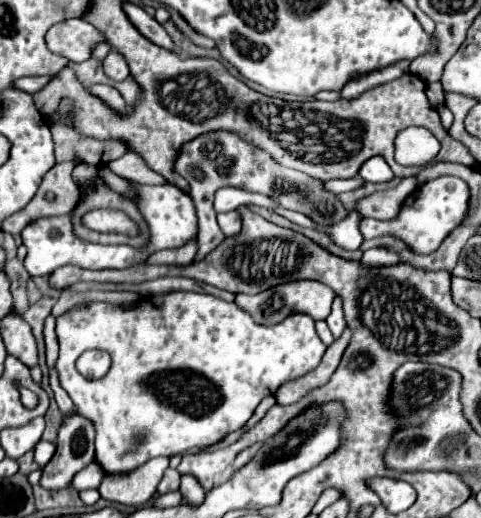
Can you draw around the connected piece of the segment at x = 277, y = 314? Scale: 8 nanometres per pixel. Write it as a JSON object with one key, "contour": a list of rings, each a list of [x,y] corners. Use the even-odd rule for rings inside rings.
{"contour":[[[301,279],[301,281],[289,281],[289,283],[281,283],[281,285],[275,285],[263,293],[257,293],[257,295],[235,295],[235,303],[249,311],[253,315],[253,319],[261,325],[275,325],[275,323],[281,323],[287,315],[291,313],[307,313],[311,315],[315,321],[319,319],[325,319],[331,311],[331,303],[333,303],[333,289],[319,283],[319,281],[307,281],[307,279]]]}

